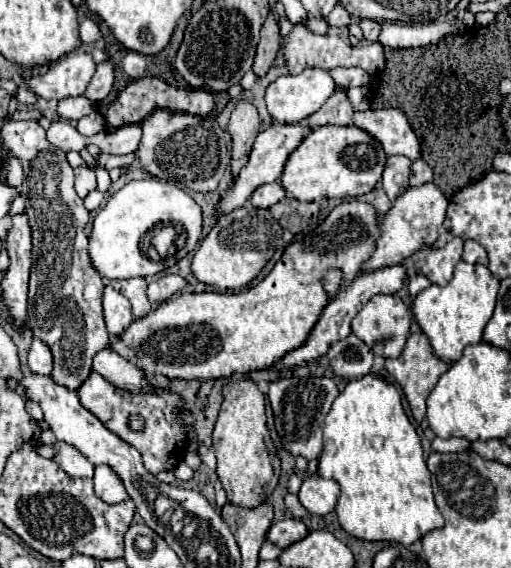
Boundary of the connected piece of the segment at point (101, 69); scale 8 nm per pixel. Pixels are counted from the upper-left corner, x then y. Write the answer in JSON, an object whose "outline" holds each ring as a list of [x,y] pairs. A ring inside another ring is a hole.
{"outline":[[[107,61],[107,63],[97,65],[97,71],[87,87],[87,95],[83,95],[83,97],[87,97],[93,103],[103,101],[109,95],[111,87],[113,87],[113,65]]]}

